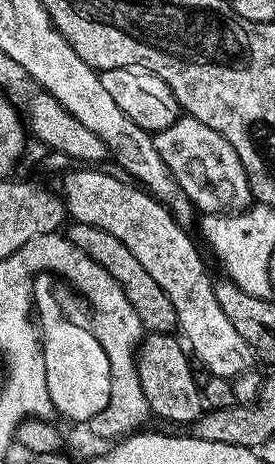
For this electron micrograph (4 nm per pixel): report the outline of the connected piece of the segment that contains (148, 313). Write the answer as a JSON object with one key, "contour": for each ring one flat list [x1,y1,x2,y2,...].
{"contour":[[74,222,72,226,67,231,69,242,77,245,79,249,83,249,84,253,89,254,93,261,97,261,119,281,127,299,135,307,135,312,139,315,144,330,158,335,170,334,177,327,175,305,171,305,171,297,167,297,167,293,163,293,163,289,159,289,155,277,151,277,151,273,147,273,147,269,143,269,143,264,136,259,135,253,131,253,131,249,127,249,127,245,123,245,123,241,119,241,119,237,111,237,111,233,107,233,107,229,99,229,95,225,79,222]]}

